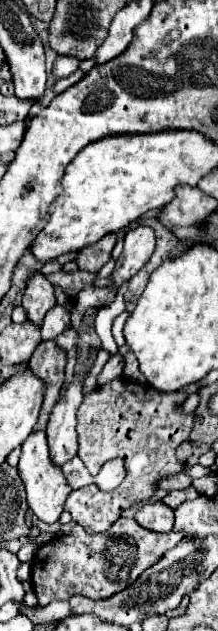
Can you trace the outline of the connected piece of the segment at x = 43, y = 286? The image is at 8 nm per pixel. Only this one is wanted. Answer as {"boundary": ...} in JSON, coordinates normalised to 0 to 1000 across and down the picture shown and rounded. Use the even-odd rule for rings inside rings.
{"boundary":[[[147,431],[147,437],[119,447],[119,460],[101,466],[101,485],[128,494],[128,507],[156,507],[156,513],[193,513],[202,498],[248,482],[257,482],[248,453],[193,431]]]}

